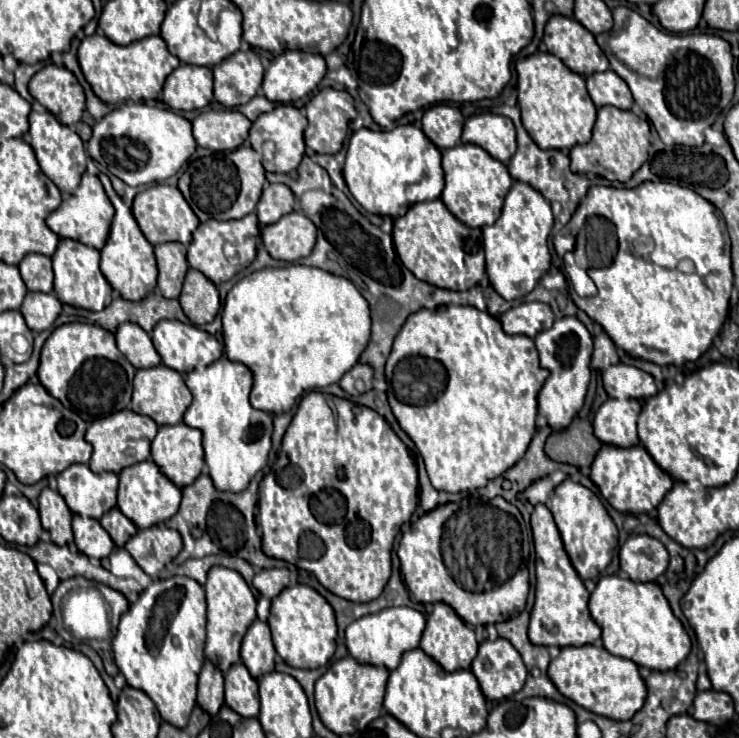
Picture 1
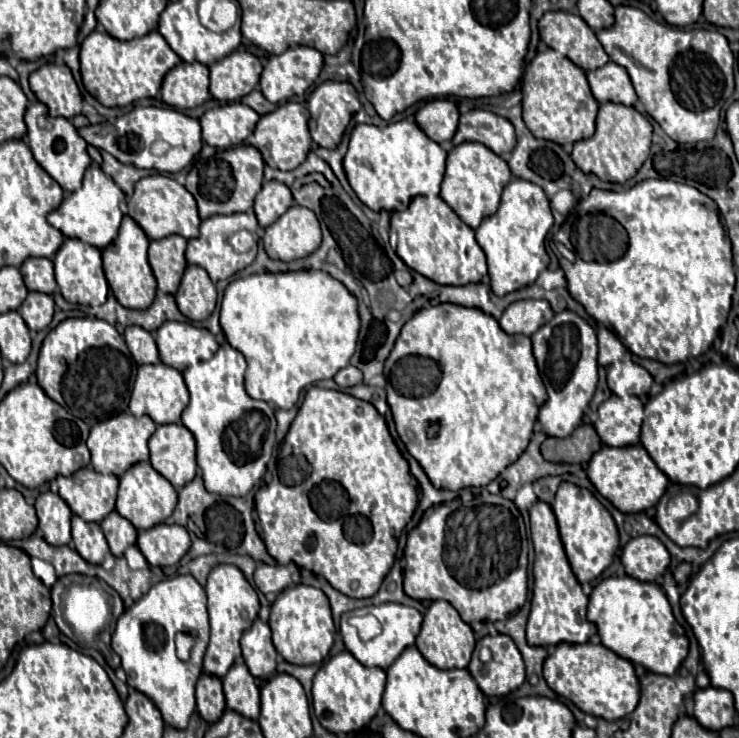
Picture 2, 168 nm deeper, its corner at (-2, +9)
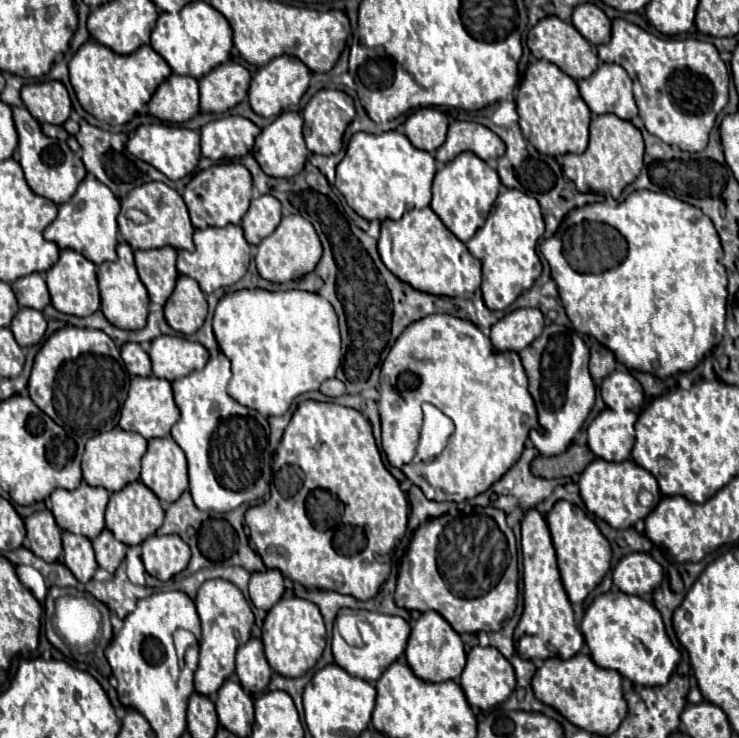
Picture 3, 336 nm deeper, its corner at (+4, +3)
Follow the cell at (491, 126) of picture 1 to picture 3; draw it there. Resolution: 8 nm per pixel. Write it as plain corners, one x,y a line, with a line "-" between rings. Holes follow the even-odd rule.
452,122
448,128
448,138
446,142
436,150
434,158
438,162
448,162
460,152
474,152
482,160
496,160
504,156
506,148
500,136
496,136
492,130
478,122

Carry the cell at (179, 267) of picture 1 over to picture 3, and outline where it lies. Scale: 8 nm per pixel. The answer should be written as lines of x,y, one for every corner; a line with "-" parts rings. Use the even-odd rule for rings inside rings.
172,246
156,250
136,250
134,262
150,300
156,304
164,304
178,280
176,250

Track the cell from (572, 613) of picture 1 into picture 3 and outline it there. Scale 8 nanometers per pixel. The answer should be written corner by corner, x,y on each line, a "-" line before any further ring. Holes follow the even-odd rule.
530,508
522,520
522,580
524,580
524,614
514,630
516,650
526,660
546,660
546,658
572,658
584,644
582,632
576,628
574,610
566,596
560,580
556,552
552,546
550,530
544,516

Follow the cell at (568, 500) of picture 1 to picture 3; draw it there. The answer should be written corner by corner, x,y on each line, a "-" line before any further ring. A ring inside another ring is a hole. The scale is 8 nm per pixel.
558,500
554,508
546,516
552,542
556,548
556,558
558,558
558,568
562,576
562,584
566,588
566,594
572,604
582,602
604,578
604,574
610,570
610,560
612,560
612,550
604,534
598,530
594,520
586,516
586,512
572,502

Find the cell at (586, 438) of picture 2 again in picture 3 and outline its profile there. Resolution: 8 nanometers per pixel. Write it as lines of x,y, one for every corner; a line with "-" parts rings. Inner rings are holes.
572,444
566,452
556,456
536,456
532,460
532,472
542,478
564,478
580,474
590,462
594,460
594,454
584,444

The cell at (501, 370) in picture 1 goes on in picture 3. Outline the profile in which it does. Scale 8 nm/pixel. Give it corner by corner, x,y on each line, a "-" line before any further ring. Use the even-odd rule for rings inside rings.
432,314
432,316
424,316
420,318
418,322
410,324
396,340
396,344
392,346
390,354
386,356
384,364
381,366
380,374
380,390
382,390
382,448
390,460
390,444
408,444
410,442
410,432
414,436
414,430
420,430
420,406
422,402
430,402
434,404
438,410
442,410
448,418
452,418
456,430
454,434
450,436
448,440
448,446
444,448
444,452
436,458
432,458
432,462
420,462
420,464
400,464
398,468
408,476
408,480
412,480
416,486
422,488
422,492
426,494
428,500
436,500
436,502
442,502
442,500
452,500
452,502
462,502
462,500
468,500
468,498
474,498
482,492
486,492
496,480
500,480
500,476
504,476
504,472
508,472
508,468
520,458
522,450
524,450
524,442
528,438
528,432
530,429
540,430
538,424
538,414
536,406
534,406
534,400
528,392
528,378
526,378
526,372
524,372
524,366
520,362
520,356
518,352
512,352
512,350
506,350
506,352
496,352
492,348
492,342
488,336
482,334
482,330
472,324
470,320
462,320
462,318
456,318
456,316
448,316
448,314

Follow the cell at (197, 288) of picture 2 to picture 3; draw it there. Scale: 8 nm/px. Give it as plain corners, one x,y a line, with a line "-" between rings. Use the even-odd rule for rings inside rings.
180,276
172,296
164,306
166,322
182,334
194,334
206,320
208,302
198,282
190,276

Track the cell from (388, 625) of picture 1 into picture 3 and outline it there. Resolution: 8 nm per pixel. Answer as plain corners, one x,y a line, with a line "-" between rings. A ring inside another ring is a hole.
366,612
366,622
362,624
362,630
364,630
364,636
362,636
364,646
362,648
352,648
342,640
338,630
334,628
332,652
334,652
336,664
342,666
348,674
358,676
358,678
368,680
368,682
374,684
382,676
382,672
404,654
406,642
408,642
408,636
410,636
410,624
400,616
390,616
390,614
380,614
380,612

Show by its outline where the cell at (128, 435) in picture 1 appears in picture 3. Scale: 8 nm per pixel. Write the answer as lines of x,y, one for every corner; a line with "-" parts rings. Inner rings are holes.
114,428
110,432
102,432
86,442
86,450
82,456
82,472
84,480
90,486
102,486
108,492
116,492
130,484
140,476
140,458
146,452
146,438
138,432
126,432
122,428

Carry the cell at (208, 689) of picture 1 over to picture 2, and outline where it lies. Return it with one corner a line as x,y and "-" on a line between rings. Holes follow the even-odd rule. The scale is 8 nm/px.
208,674
200,676
196,684
196,704
198,704
198,714
202,714
206,722
216,722
224,714
226,700
220,678

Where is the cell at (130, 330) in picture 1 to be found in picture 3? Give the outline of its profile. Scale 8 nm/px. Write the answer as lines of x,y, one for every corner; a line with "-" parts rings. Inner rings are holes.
126,342
122,348
122,360
130,374
136,376
152,376
152,362
150,356
144,352
144,348
136,342

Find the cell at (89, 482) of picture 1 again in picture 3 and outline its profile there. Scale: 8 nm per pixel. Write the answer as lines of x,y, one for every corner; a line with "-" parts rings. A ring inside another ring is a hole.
82,482
76,490
56,488
50,496
52,514
60,528
94,540
104,530
108,490

